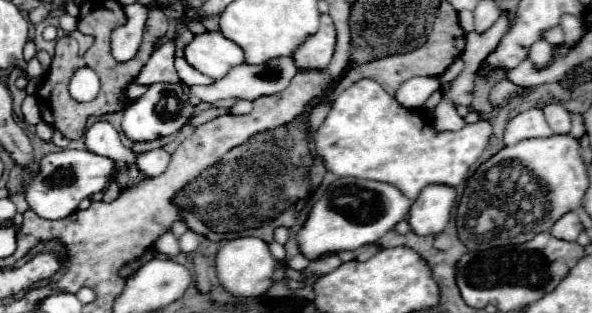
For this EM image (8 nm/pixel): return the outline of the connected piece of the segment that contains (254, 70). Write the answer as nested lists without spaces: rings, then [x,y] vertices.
[[[275,57],[273,61],[267,61],[265,65],[249,65],[249,63],[237,65],[223,79],[215,81],[213,85],[195,85],[195,87],[191,87],[191,93],[197,95],[201,101],[207,101],[207,103],[213,103],[213,101],[219,101],[219,99],[255,101],[257,97],[275,95],[275,93],[283,91],[295,75],[297,75],[297,65],[293,65],[293,57]]]

